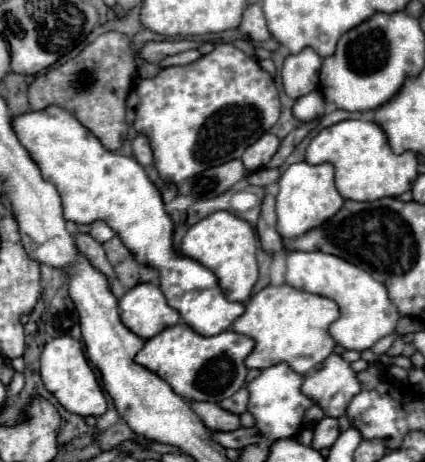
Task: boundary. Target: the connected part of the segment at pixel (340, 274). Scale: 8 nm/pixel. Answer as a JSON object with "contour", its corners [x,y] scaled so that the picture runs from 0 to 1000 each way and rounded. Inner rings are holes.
{"contour":[[[682,545],[673,571],[673,615],[729,636],[781,645],[795,658],[800,688],[772,710],[772,723],[795,749],[852,762],[932,714],[941,693],[936,667],[913,645],[908,623],[866,589],[852,589],[852,580],[762,545]]]}

